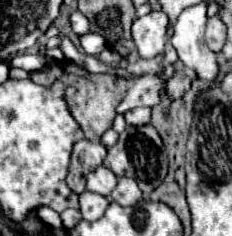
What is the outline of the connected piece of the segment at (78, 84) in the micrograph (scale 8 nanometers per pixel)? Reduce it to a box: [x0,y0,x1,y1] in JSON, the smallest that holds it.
[30,62,128,142]

